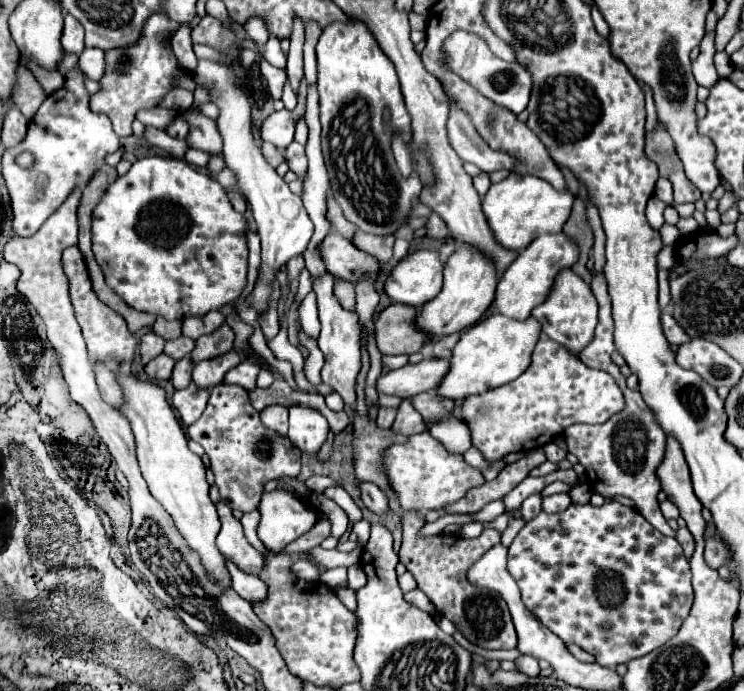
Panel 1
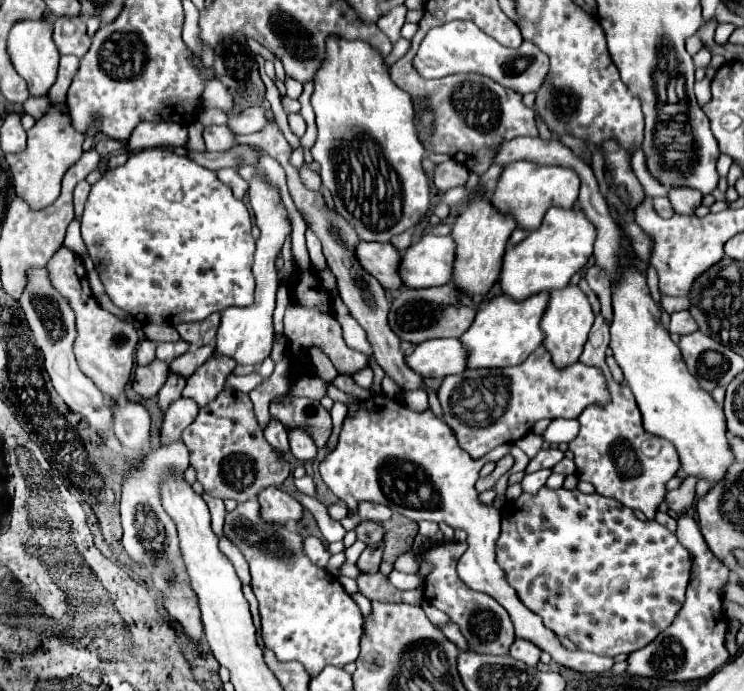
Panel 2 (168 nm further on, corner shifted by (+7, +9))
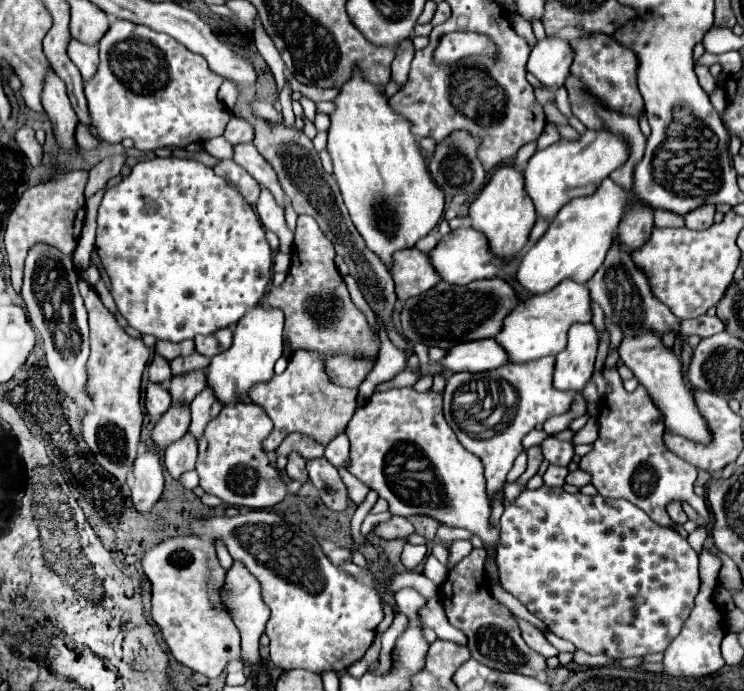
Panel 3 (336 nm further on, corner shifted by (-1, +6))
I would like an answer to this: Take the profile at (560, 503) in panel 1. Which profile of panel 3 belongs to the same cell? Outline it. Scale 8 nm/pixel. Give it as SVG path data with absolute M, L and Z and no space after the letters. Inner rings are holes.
M574 470L574 472L570 472L568 476L566 476L566 484L574 484L574 486L578 486L578 488L582 488L584 484L588 484L590 482L590 476L586 474L586 472L582 472L582 470Z

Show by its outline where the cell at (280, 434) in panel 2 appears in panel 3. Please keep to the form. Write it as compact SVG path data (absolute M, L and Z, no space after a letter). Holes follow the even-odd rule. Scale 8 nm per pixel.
M290 452L288 454L288 466L286 466L286 474L292 478L292 480L300 480L300 482L306 482L308 480L308 472L306 472L306 460L298 454L298 452Z

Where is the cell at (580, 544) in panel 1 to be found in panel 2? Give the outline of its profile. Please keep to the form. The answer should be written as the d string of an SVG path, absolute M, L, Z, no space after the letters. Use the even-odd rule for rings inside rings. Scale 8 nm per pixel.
M542 487L534 495L522 493L518 497L518 501L508 501L502 507L502 533L496 541L496 563L504 571L506 581L514 587L518 599L532 613L542 617L544 625L552 633L556 633L558 637L568 637L580 651L590 651L590 653L608 655L608 657L614 657L614 655L620 655L620 653L632 653L632 651L638 651L638 649L646 647L648 643L652 643L678 615L678 611L684 603L686 587L688 587L690 573L692 573L692 557L690 557L688 549L682 547L678 543L678 537L674 533L670 533L664 525L660 525L658 521L638 519L630 507L614 501L612 497L598 497L598 493L584 495L578 489L566 491L566 489L548 489L548 487Z

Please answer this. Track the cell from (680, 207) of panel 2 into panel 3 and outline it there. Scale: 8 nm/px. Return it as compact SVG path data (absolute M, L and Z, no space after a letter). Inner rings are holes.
M704 204L702 208L694 208L694 212L688 212L684 216L686 220L686 226L692 228L692 230L704 230L704 228L710 228L714 222L714 206L712 204Z

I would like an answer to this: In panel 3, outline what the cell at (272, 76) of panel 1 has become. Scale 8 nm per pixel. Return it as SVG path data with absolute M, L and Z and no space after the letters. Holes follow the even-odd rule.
M256 20L256 30L254 30L254 42L256 42L256 48L258 52L262 54L262 58L266 60L268 68L272 70L272 76L276 80L276 86L278 86L278 92L282 92L284 84L286 84L286 78L284 78L284 62L274 42L270 40L270 36L264 32L260 20Z

